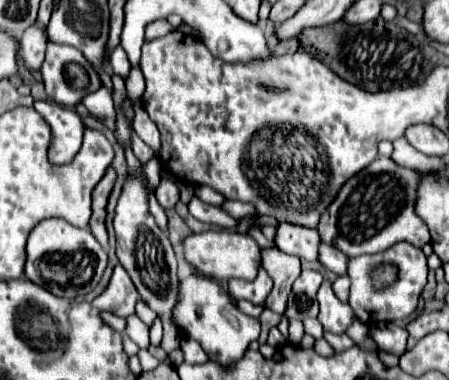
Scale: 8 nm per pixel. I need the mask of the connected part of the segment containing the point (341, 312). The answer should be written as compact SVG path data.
M324 279L322 287L318 289L318 303L320 303L318 321L322 323L324 331L330 331L330 333L338 333L340 335L354 321L352 307L346 305L346 303L342 303L340 299L336 299L336 295L332 291L330 279Z

